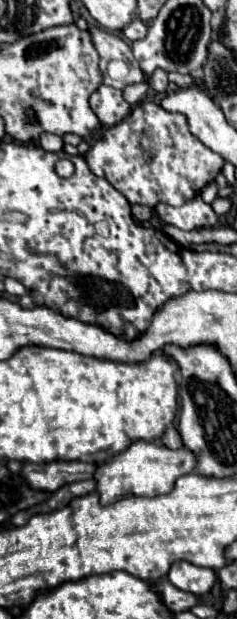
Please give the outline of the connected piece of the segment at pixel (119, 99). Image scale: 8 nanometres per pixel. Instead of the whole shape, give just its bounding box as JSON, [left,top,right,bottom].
[91,85,131,127]

